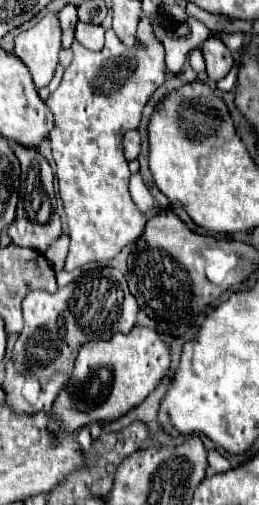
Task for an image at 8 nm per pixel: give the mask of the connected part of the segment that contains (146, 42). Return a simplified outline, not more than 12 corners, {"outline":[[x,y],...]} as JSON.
{"outline":[[142,19],[112,29],[46,99],[68,217],[64,271],[144,235],[122,137],[164,83]]}

